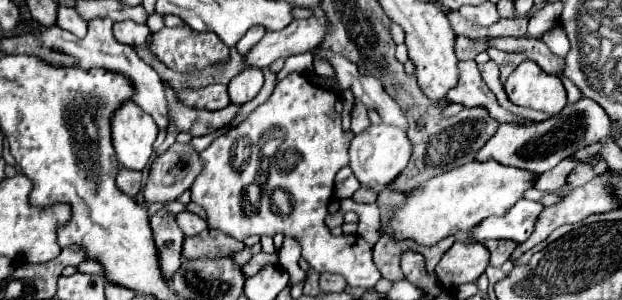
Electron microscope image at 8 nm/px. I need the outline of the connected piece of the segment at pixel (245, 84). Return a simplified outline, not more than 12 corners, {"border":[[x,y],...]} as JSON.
{"border":[[245,68],[229,82],[233,104],[245,104],[263,86],[259,68]]}

